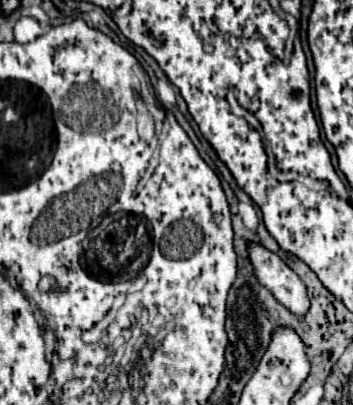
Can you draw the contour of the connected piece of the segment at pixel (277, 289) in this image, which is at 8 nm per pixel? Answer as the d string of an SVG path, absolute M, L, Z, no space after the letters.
M248 242L246 248L258 282L262 282L262 286L266 286L274 294L274 298L290 312L298 316L306 314L310 300L300 276L292 268L288 268L274 252L266 250L260 242Z

